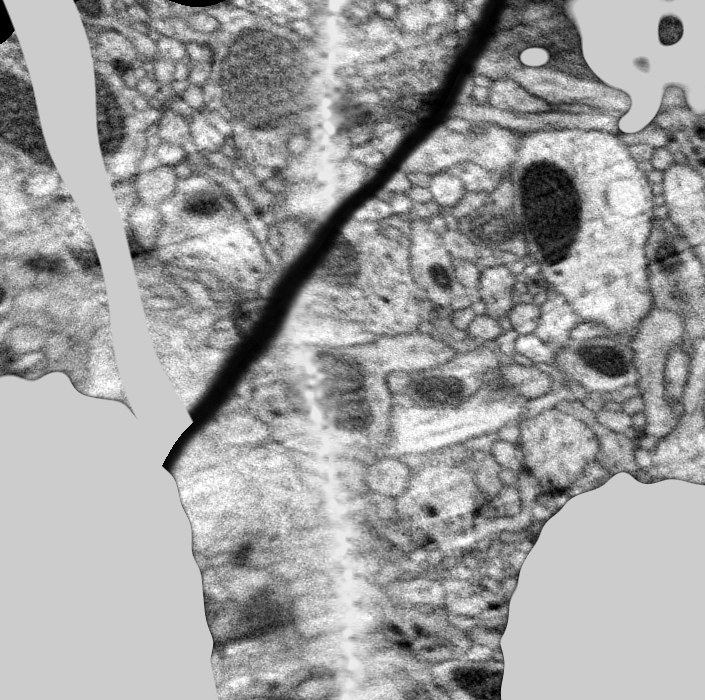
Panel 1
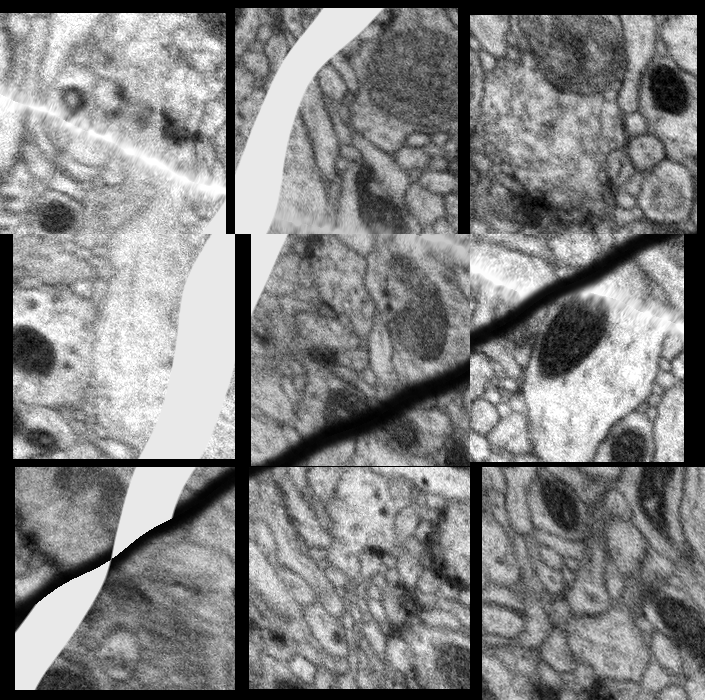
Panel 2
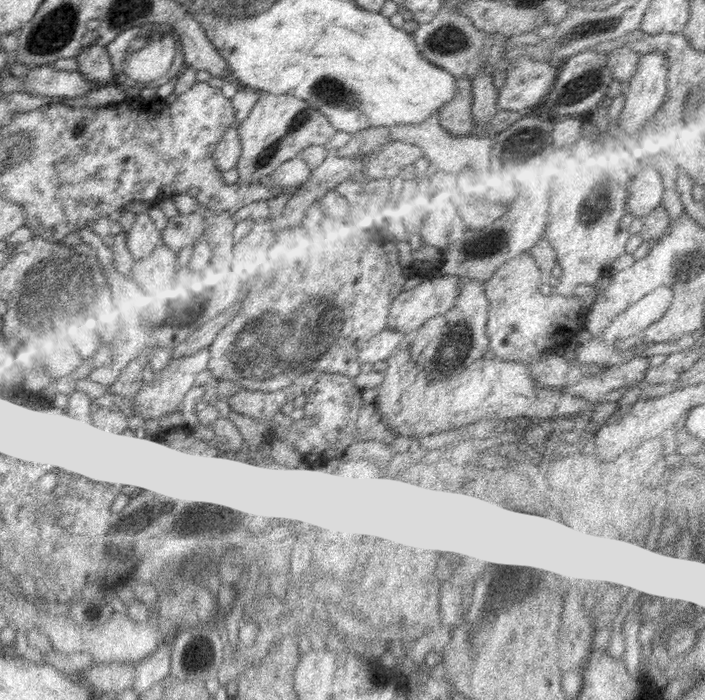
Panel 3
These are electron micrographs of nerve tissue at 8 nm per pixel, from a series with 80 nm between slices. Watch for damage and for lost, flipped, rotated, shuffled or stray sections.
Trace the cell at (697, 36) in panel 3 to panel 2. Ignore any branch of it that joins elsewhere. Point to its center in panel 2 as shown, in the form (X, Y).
(673, 699)

